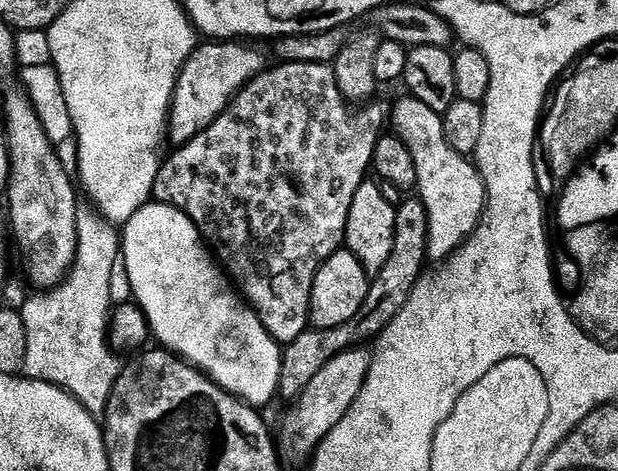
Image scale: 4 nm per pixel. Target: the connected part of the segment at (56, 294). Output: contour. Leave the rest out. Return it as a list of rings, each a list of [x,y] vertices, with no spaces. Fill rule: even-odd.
[[[90,209],[78,213],[78,248],[70,273],[56,288],[38,293],[35,299],[27,301],[20,307],[20,314],[26,330],[26,352],[22,371],[25,378],[35,379],[41,383],[50,383],[67,391],[76,402],[84,405],[88,414],[102,417],[118,380],[120,370],[119,356],[115,354],[108,342],[108,328],[112,314],[110,290],[114,287],[114,266],[120,263],[120,235],[101,215]]]

